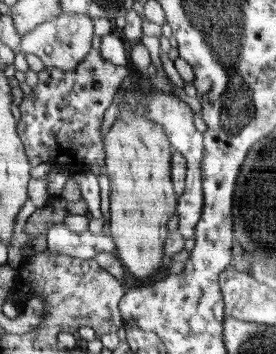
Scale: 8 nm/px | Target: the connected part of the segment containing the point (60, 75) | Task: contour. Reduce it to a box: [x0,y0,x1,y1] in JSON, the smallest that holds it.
[17,48,130,176]

